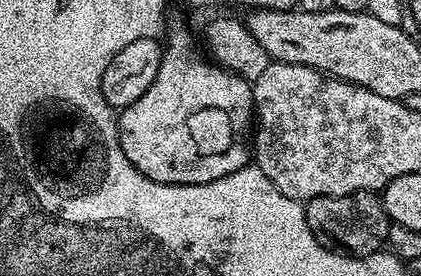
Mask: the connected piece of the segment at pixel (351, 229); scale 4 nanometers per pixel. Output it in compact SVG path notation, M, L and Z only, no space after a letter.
M375 191L319 196L304 204L304 213L310 230L321 242L331 242L353 256L375 256L385 247L390 221Z

